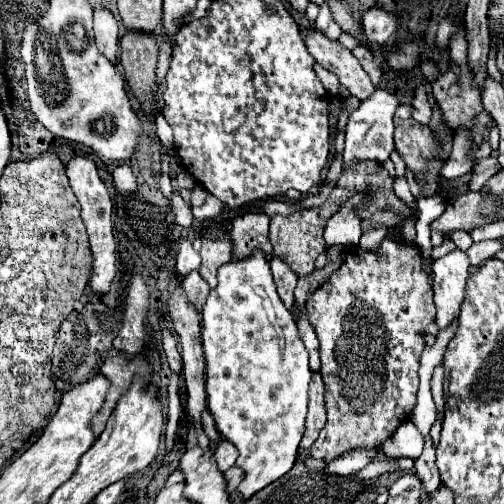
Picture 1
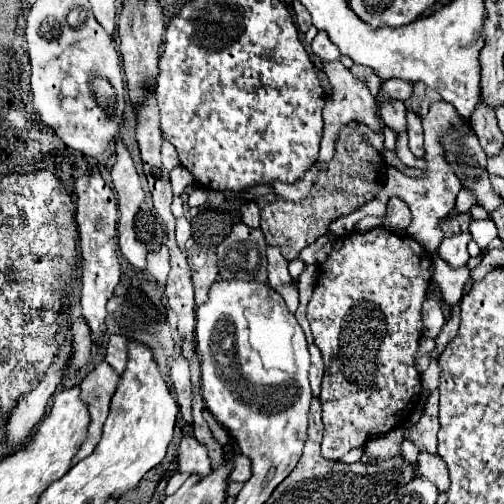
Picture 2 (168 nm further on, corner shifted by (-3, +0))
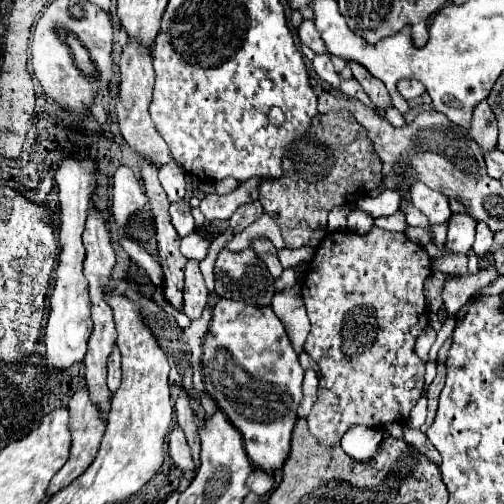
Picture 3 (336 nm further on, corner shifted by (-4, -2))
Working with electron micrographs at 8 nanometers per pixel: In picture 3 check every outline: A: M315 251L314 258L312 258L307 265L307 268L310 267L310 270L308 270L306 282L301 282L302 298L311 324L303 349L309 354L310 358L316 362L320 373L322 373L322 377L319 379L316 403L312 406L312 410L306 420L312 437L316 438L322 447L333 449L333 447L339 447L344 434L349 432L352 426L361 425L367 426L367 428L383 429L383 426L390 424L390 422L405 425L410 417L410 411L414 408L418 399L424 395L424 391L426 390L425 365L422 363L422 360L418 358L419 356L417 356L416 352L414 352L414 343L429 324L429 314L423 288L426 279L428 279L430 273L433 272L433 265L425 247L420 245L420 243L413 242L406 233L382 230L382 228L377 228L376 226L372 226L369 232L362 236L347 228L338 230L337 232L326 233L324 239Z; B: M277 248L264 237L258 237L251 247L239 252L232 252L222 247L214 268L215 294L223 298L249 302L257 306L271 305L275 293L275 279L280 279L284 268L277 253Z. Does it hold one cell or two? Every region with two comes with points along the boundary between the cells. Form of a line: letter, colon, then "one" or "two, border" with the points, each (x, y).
A: one
B: two, border (250, 247), (260, 257), (274, 279)

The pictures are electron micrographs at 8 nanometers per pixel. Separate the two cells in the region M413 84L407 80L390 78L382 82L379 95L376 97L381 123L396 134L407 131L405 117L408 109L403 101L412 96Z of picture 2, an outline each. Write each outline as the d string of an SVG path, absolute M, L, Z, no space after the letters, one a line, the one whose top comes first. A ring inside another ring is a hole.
M390 78L382 82L379 95L376 97L377 102L390 99L402 99L402 101L405 101L413 94L413 84L407 80Z
M390 99L377 102L378 113L383 126L389 127L396 134L407 131L407 120L405 120L408 109L402 99Z

